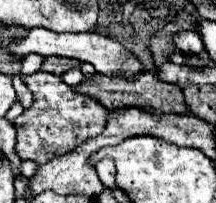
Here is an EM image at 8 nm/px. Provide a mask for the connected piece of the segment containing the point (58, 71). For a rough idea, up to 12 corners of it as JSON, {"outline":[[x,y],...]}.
{"outline":[[47,57],[41,71],[63,75],[69,69],[81,69],[81,61]]}

